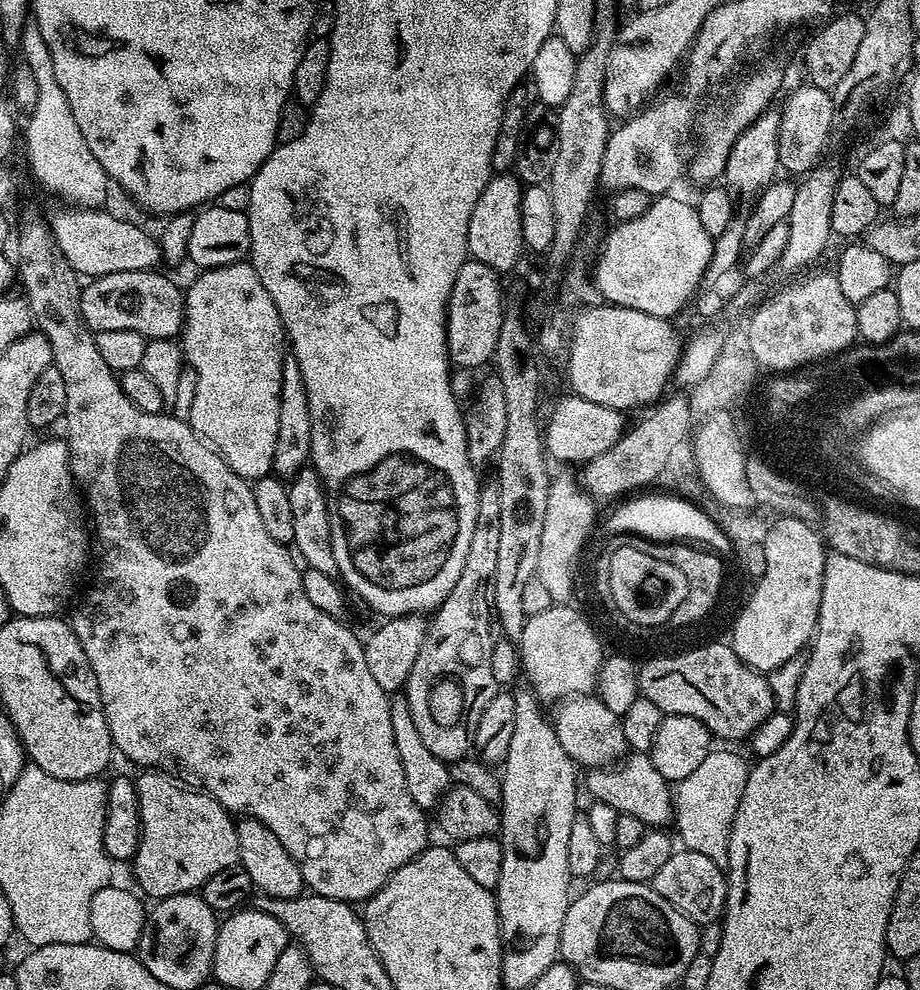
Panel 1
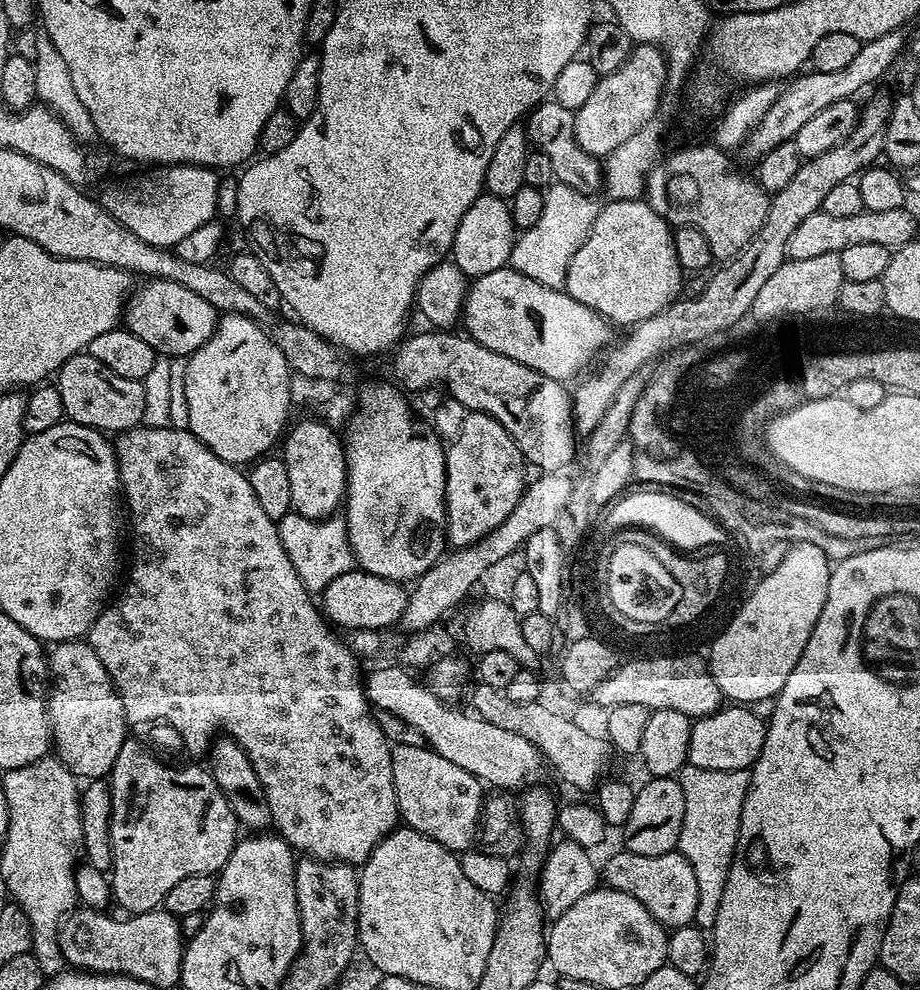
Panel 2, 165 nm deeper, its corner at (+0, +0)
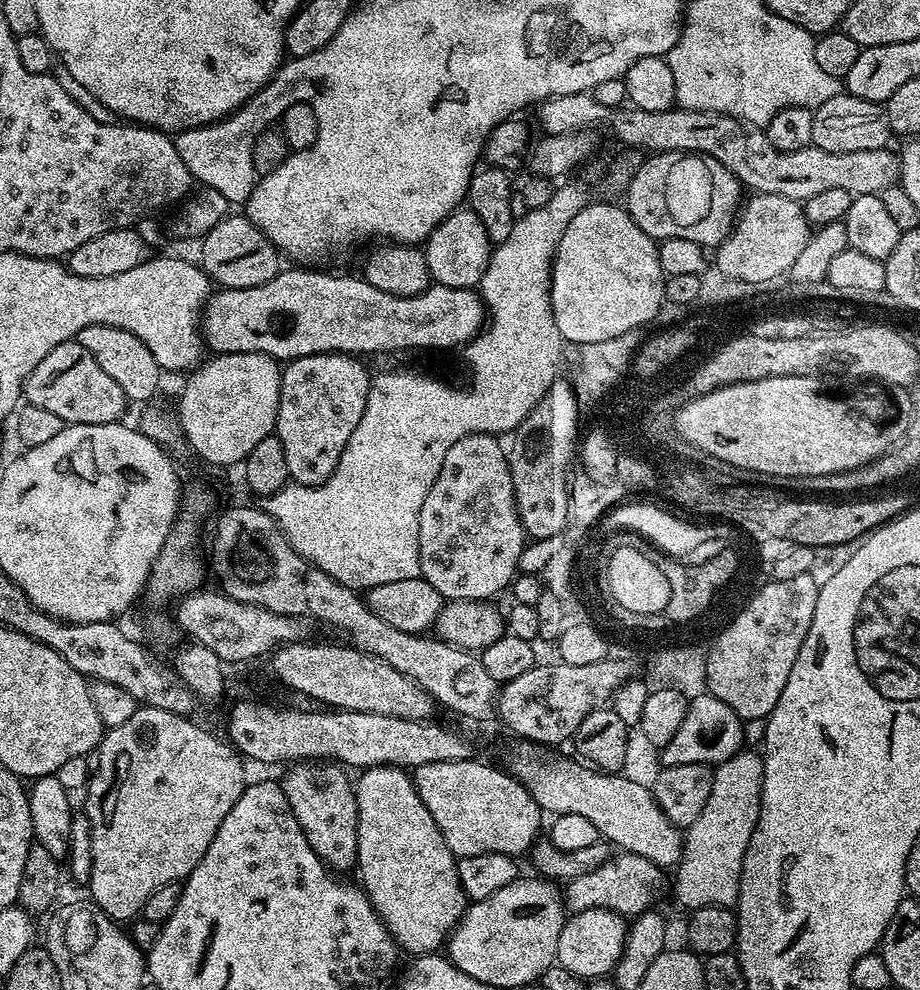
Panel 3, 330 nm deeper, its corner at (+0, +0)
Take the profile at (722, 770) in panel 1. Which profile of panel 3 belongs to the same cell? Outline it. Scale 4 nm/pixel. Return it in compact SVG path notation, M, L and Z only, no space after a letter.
M741 750L726 762L715 765L710 798L706 798L702 814L698 814L683 833L684 853L674 869L676 881L672 884L672 892L687 910L706 906L732 908L735 905L740 889L742 858L746 846L750 846L760 813L763 777L764 757L756 750Z

